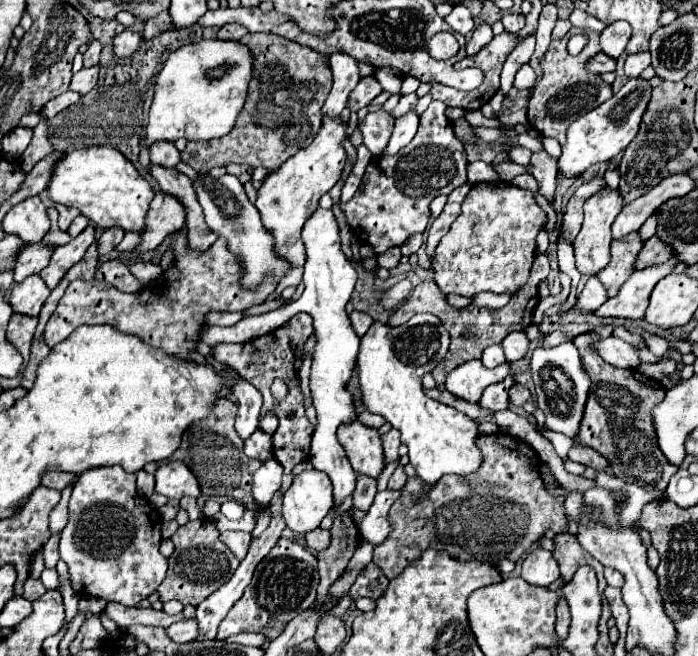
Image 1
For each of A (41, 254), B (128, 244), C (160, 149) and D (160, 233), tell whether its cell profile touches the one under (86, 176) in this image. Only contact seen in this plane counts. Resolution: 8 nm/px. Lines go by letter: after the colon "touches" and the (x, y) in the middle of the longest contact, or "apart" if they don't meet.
A: apart
B: touches (132, 231)
C: apart
D: touches (145, 214)

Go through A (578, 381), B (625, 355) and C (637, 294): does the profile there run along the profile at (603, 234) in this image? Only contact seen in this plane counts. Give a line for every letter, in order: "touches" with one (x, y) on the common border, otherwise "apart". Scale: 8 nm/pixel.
A: apart
B: apart
C: apart

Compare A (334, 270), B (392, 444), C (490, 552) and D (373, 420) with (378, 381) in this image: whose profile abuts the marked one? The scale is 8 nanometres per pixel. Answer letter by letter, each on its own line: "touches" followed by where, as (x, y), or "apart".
A: touches (358, 353)
B: touches (399, 432)
C: touches (451, 473)
D: touches (377, 413)

